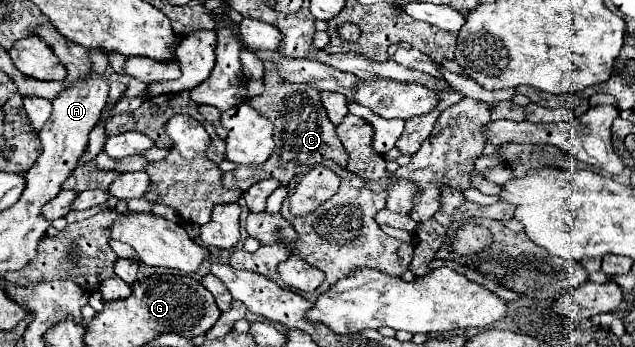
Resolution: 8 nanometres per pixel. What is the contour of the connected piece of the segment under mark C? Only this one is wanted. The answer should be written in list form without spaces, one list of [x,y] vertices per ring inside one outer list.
[[[266,64],[264,68],[264,86],[266,90],[260,96],[254,96],[250,102],[252,108],[256,108],[260,114],[264,114],[272,124],[274,124],[274,154],[264,162],[256,166],[236,166],[232,172],[224,172],[222,176],[222,186],[226,190],[242,190],[246,192],[252,184],[266,180],[266,178],[276,178],[280,184],[288,184],[294,176],[306,174],[312,170],[322,160],[332,160],[340,164],[342,168],[348,164],[348,154],[334,132],[336,126],[328,120],[326,110],[320,102],[320,90],[314,90],[314,86],[306,84],[290,84],[286,82],[274,66]]]

